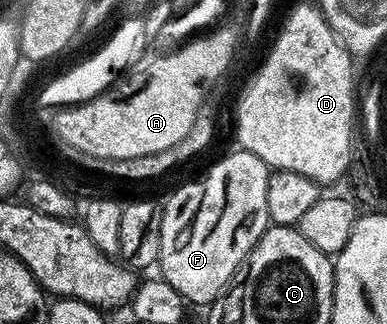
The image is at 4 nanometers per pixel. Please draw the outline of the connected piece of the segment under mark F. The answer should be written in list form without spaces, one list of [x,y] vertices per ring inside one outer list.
[[[235,151],[229,157],[224,157],[208,174],[205,175],[204,181],[200,181],[197,185],[184,185],[181,189],[176,189],[172,193],[172,198],[168,202],[163,202],[162,208],[162,247],[160,248],[160,260],[158,269],[161,269],[163,280],[170,283],[170,287],[174,287],[174,291],[178,291],[184,296],[185,302],[196,305],[211,306],[212,302],[217,300],[227,290],[230,282],[237,276],[238,270],[248,260],[248,252],[258,243],[260,236],[270,227],[270,214],[268,211],[268,182],[270,180],[270,166],[262,159],[258,159],[258,155],[247,151]]]

